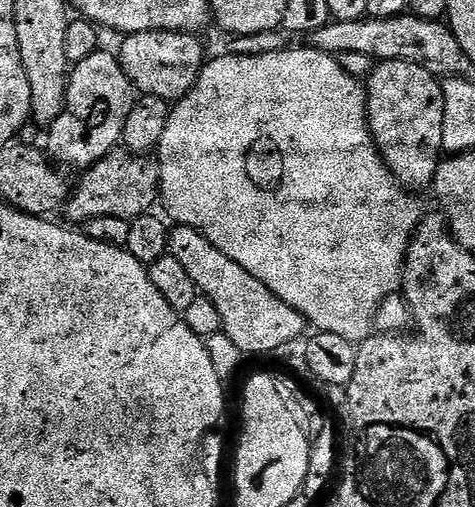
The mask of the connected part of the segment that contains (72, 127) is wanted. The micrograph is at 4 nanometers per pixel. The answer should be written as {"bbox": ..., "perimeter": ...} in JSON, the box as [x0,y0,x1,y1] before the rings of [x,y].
{"bbox":[47,52,134,172],"perimeter":[[[98,52],[87,60],[76,63],[72,67],[69,87],[65,93],[65,111],[47,130],[48,157],[62,167],[70,166],[76,172],[88,170],[110,152],[118,149],[134,101],[133,81],[122,68],[120,57],[116,53]]]}

